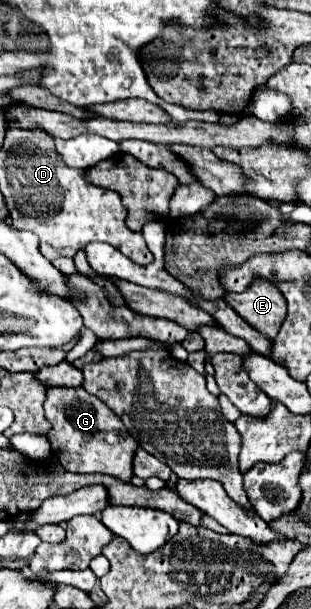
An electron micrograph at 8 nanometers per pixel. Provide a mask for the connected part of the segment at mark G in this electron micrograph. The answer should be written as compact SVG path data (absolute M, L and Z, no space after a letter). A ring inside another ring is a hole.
M48 387L44 413L52 423L52 429L46 435L52 445L52 455L62 463L66 471L106 473L126 483L132 479L132 459L138 443L116 417L116 413L112 413L112 409L98 397L88 395L88 391L82 387Z

